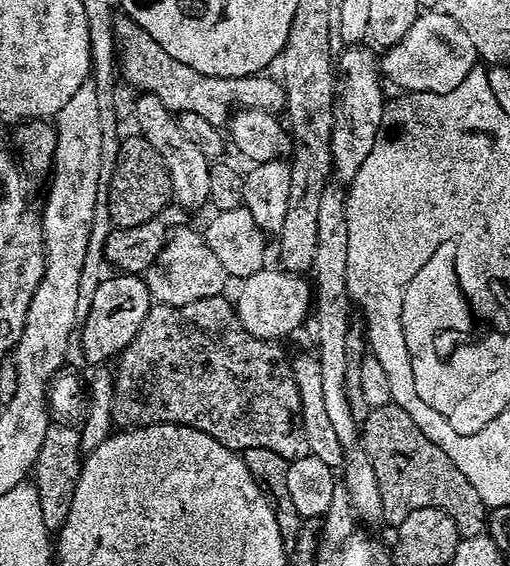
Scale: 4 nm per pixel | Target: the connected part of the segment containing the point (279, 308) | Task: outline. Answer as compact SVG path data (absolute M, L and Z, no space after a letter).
M266 266L244 277L235 300L235 315L241 328L257 340L277 340L288 332L293 332L311 312L311 288L303 282L304 277L282 270L280 267Z

